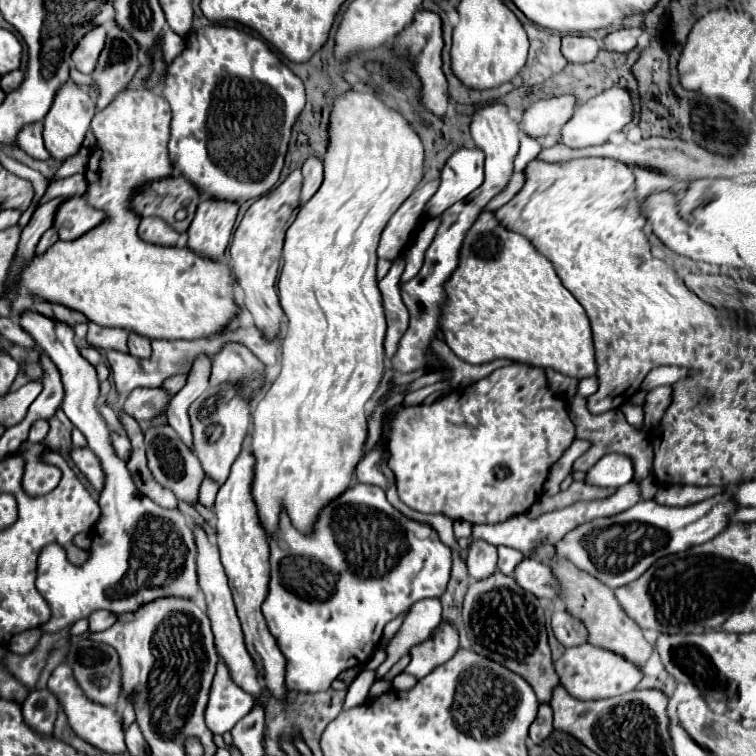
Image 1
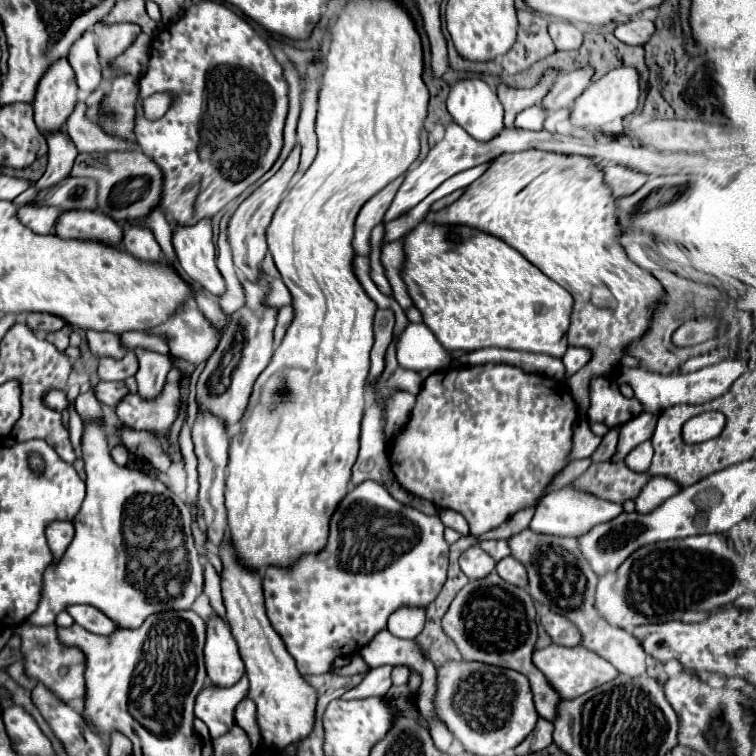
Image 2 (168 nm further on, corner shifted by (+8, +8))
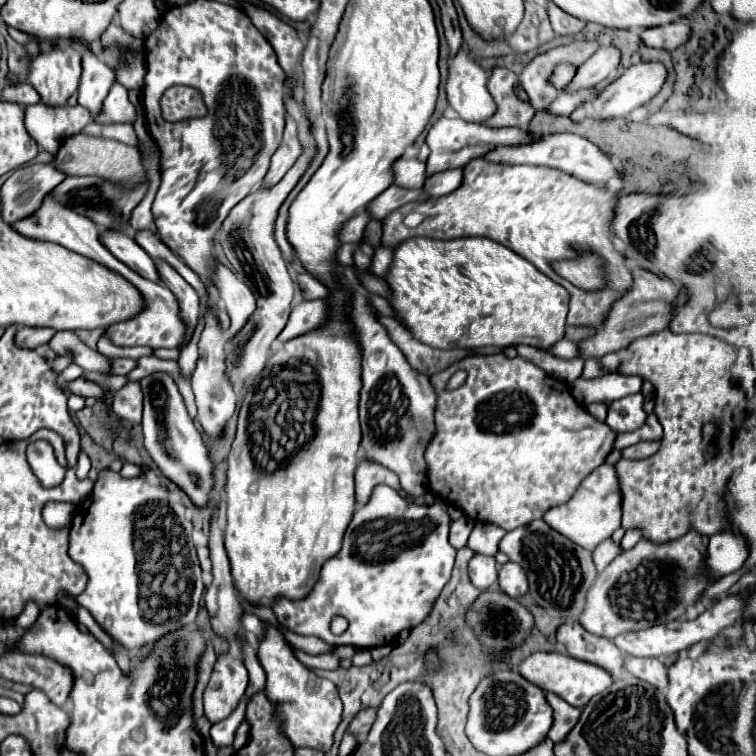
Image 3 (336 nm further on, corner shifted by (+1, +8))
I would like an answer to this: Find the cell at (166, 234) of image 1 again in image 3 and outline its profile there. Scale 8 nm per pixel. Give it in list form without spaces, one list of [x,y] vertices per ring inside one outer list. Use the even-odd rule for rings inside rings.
[[[157,260],[157,268],[159,268],[163,284],[175,294],[175,298],[179,302],[179,310],[183,310],[183,322],[191,322],[191,332],[195,332],[195,326],[199,322],[199,314],[201,314],[199,294],[169,264]]]

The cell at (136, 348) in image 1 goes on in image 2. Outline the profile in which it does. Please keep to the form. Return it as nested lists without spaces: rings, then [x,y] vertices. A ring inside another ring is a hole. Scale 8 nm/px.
[[[136,348],[134,354],[138,356],[138,362],[140,362],[140,370],[136,372],[140,396],[142,398],[158,396],[164,386],[168,370],[172,368],[170,356],[156,354],[156,352],[150,352],[144,348]]]

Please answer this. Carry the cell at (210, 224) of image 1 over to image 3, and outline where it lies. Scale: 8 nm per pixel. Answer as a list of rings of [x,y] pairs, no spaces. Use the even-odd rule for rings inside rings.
[[[217,264],[217,272],[215,272],[213,282],[221,294],[221,304],[227,310],[229,320],[231,320],[229,330],[227,330],[227,338],[233,338],[247,324],[247,318],[255,312],[255,296],[251,294],[247,284],[243,284],[223,264]]]

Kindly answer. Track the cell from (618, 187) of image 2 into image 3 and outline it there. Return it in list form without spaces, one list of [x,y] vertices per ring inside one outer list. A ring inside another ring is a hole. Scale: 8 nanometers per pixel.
[[[547,134],[547,136],[541,136],[539,142],[531,142],[531,146],[503,146],[503,150],[491,150],[491,154],[487,154],[487,158],[483,160],[489,160],[489,162],[497,162],[497,164],[533,164],[533,166],[547,166],[547,168],[557,168],[561,172],[567,172],[579,180],[585,180],[585,182],[611,182],[613,178],[619,178],[619,168],[611,162],[611,158],[607,158],[607,154],[603,154],[597,146],[593,146],[589,140],[581,138],[581,136],[575,136],[575,134]]]

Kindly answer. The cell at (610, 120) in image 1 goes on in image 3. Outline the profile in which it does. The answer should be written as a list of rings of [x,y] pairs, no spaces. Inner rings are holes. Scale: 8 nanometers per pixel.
[[[641,62],[625,70],[623,76],[613,80],[601,90],[593,102],[593,118],[621,118],[631,110],[649,102],[665,84],[667,68],[661,62]]]

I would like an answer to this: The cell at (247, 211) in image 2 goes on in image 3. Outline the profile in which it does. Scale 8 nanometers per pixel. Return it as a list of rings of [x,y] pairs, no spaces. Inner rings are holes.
[[[285,118],[285,130],[283,130],[283,140],[275,154],[271,156],[271,166],[269,172],[263,180],[263,186],[273,186],[283,178],[283,174],[293,166],[293,162],[299,158],[301,146],[297,140],[297,122],[293,118]]]

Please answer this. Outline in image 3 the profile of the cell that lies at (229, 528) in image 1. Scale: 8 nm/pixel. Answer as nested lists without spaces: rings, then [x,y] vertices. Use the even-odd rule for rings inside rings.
[[[269,624],[265,626],[267,634],[259,644],[259,662],[267,674],[267,684],[265,684],[267,696],[271,698],[271,702],[277,704],[277,712],[283,718],[283,734],[293,742],[295,748],[313,748],[329,752],[343,710],[335,684],[331,680],[315,676],[307,666],[303,666],[295,658],[285,636],[277,628]]]

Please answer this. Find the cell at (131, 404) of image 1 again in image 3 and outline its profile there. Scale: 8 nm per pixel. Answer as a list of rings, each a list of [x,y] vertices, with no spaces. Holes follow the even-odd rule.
[[[77,378],[77,380],[73,380],[73,382],[63,382],[61,386],[63,386],[63,390],[69,392],[69,394],[93,396],[93,398],[97,398],[97,400],[101,400],[103,394],[105,394],[103,386],[93,384],[93,382],[89,382],[89,380],[85,380],[85,378]]]

